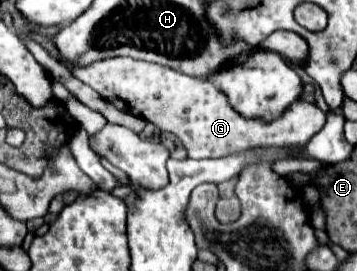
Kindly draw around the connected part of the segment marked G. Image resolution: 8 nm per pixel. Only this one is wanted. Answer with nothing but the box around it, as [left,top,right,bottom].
[62,56,326,159]

